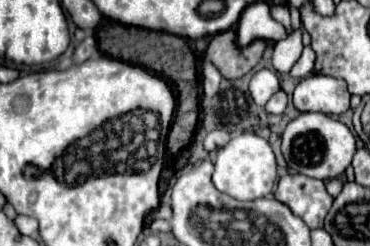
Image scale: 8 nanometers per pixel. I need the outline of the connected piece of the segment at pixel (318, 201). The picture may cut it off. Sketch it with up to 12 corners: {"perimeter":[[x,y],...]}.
{"perimeter":[[283,176],[275,198],[321,228],[331,196],[321,180]]}

